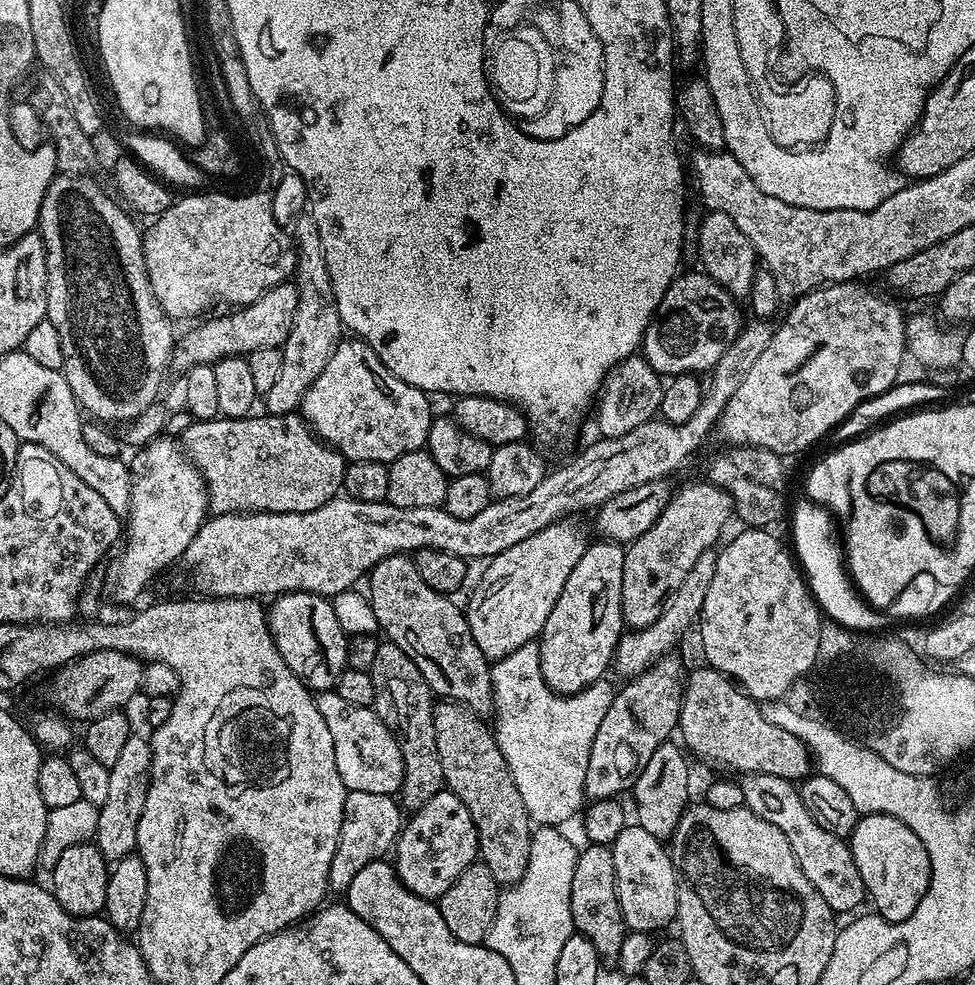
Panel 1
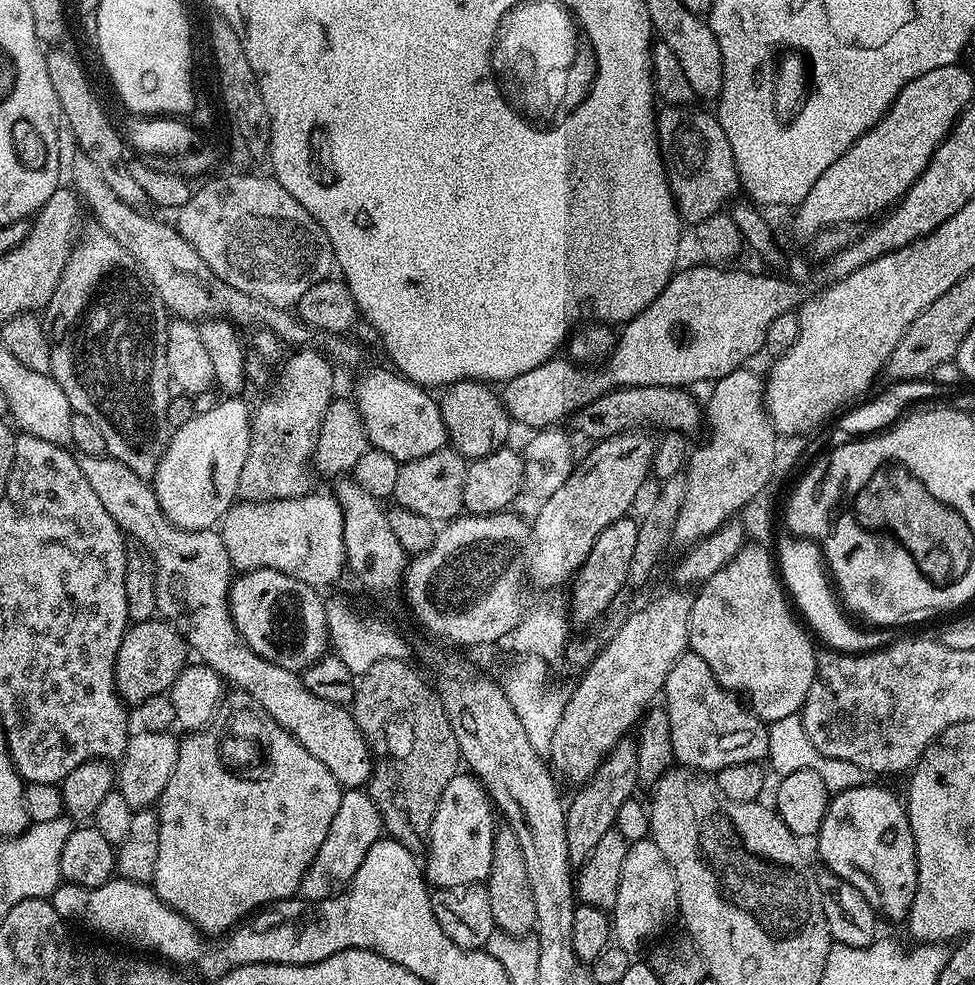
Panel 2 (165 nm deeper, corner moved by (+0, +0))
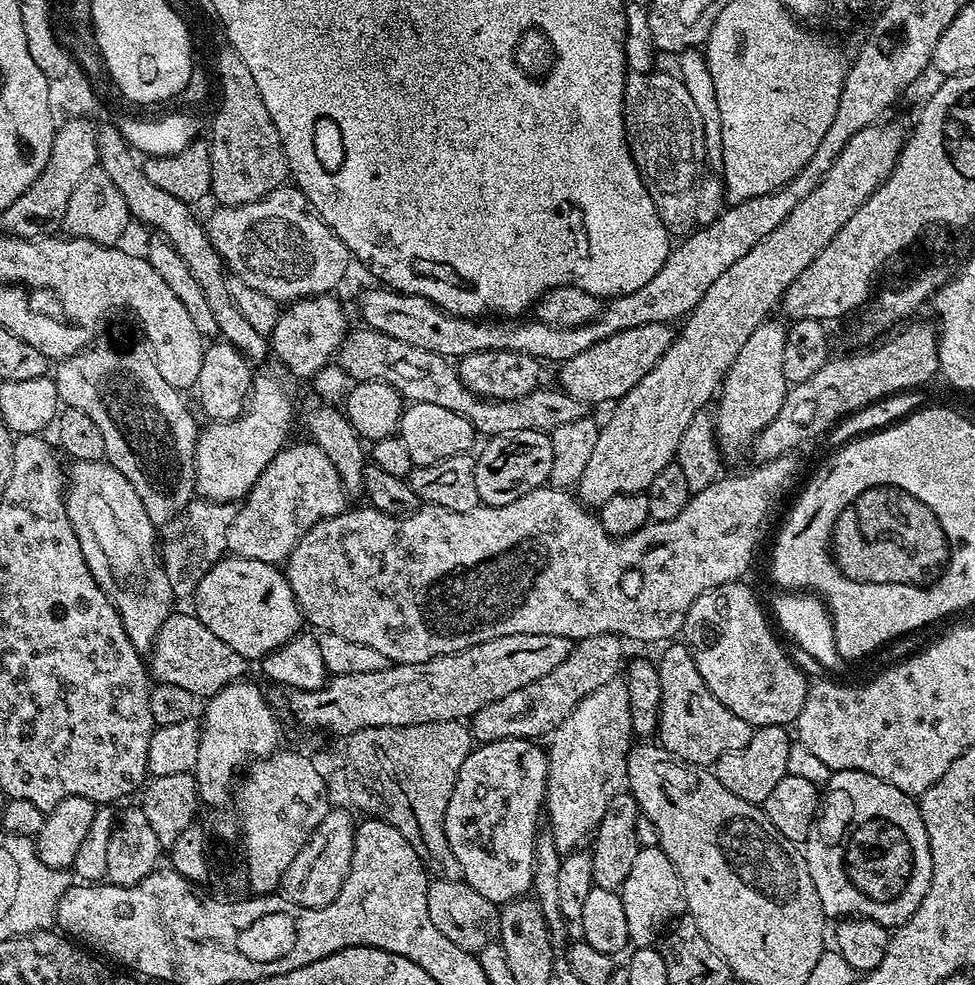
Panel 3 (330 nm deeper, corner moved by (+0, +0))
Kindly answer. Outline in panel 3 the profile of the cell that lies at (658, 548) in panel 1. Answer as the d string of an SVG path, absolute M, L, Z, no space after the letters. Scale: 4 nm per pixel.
M776 319L763 320L758 330L746 338L746 346L738 350L738 358L734 358L720 385L714 404L714 423L716 442L725 457L747 453L758 433L770 426L770 422L774 422L774 414L782 410L782 402L790 387L786 374L782 374L782 350L786 350L788 329L783 319Z

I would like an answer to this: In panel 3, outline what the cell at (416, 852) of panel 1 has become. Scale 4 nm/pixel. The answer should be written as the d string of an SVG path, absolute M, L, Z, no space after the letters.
M491 740L489 744L473 747L466 762L462 762L462 770L458 770L458 782L454 782L454 794L450 794L450 806L446 806L446 818L444 819L446 842L450 842L450 850L454 850L454 858L458 862L464 883L474 890L478 890L478 894L482 894L482 898L490 898L490 902L494 902L498 906L527 897L532 892L532 879L536 873L536 837L538 835L536 823L542 820L548 795L548 753L541 745L540 748L538 745L539 743L530 740Z

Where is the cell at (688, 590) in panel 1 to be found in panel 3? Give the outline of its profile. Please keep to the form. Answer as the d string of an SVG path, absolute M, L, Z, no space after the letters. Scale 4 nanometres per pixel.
M617 678L606 682L606 686L598 686L594 694L586 694L578 706L550 734L547 741L548 753L548 795L546 797L546 820L552 823L550 835L554 846L561 854L577 851L584 839L595 833L602 822L602 814L606 814L606 806L610 806L610 798L618 794L628 779L628 751L634 743L630 726L630 698L628 685Z

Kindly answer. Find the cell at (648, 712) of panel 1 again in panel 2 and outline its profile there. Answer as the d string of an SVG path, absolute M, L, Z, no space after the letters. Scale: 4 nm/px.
M625 738L619 740L610 751L604 755L604 761L598 766L598 770L592 775L587 784L575 789L576 797L566 804L564 813L564 821L566 822L566 850L568 851L568 861L573 866L579 866L584 863L586 858L590 858L590 850L594 850L594 846L598 846L602 834L613 831L616 818L618 816L618 806L622 806L622 802L633 799L635 788L638 788L640 779L638 778L638 754L636 753L636 745L631 739Z

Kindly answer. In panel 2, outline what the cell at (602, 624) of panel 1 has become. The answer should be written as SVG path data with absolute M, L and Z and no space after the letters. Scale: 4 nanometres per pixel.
M625 518L610 522L602 534L590 546L590 554L586 554L586 562L575 573L571 581L572 587L572 612L570 620L573 625L595 625L600 617L612 606L613 600L617 599L625 591L624 583L630 570L630 558L634 558L634 546L638 542L638 523L635 519Z

